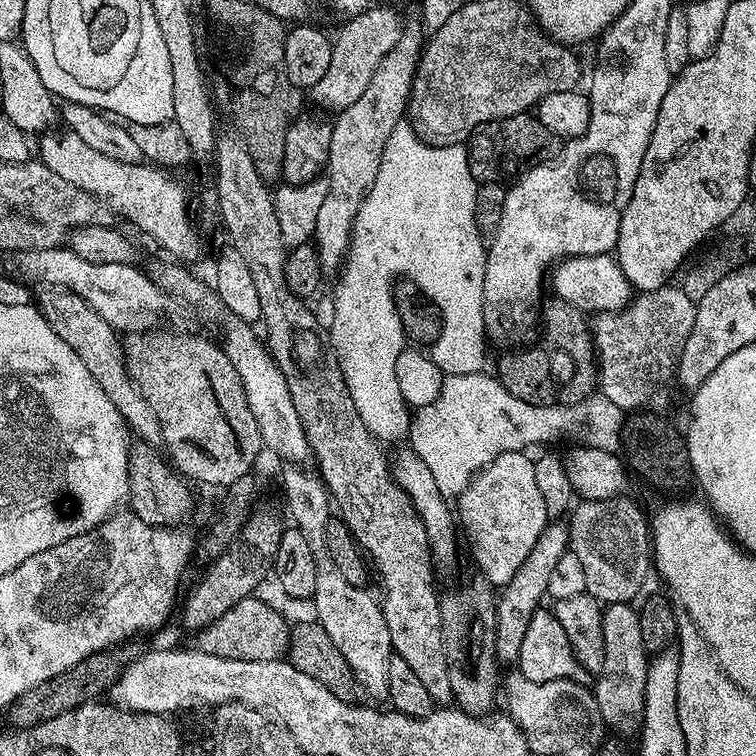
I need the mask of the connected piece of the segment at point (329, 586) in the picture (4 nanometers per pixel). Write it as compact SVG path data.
M294 462L285 463L282 467L282 484L286 496L286 508L289 516L292 518L291 523L299 530L299 533L305 536L306 542L309 543L309 549L314 555L315 570L317 571L317 581L314 582L315 594L312 599L316 613L317 623L320 623L326 634L329 634L331 642L338 650L342 651L342 656L346 658L347 664L351 666L352 673L356 678L357 687L375 703L382 703L388 700L389 683L387 681L387 667L389 658L394 655L392 643L390 642L390 630L386 624L384 609L381 603L368 593L368 590L358 588L352 583L347 582L346 578L338 571L338 566L331 561L330 550L326 547L326 522L332 515L331 496L324 485L324 481L317 473L304 470L301 465Z

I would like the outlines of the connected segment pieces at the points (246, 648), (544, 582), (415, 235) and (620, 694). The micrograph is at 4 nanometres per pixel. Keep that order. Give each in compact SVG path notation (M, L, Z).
M253 594L242 598L216 621L210 622L200 631L195 633L195 647L206 654L214 654L218 658L234 658L246 662L266 662L267 660L282 660L288 655L288 634L290 631L289 621L284 621L284 616L276 608L271 608L264 600L259 600L259 595Z
M553 519L544 527L534 550L530 550L530 558L522 562L518 574L508 584L499 589L496 601L496 659L501 665L515 665L520 659L522 638L526 638L526 629L530 626L530 618L541 611L543 600L548 596L551 573L562 558L564 552L569 551L568 524L563 519Z
M401 122L398 126L394 126L390 138L386 138L386 150L382 150L382 166L378 166L378 178L374 178L374 186L370 186L370 190L358 210L358 218L352 227L352 241L348 247L348 255L345 256L344 263L339 269L338 277L340 276L340 281L337 282L336 293L332 296L332 332L330 328L330 343L333 351L336 352L336 358L340 363L342 374L346 378L346 386L350 390L350 398L354 398L354 406L358 406L358 414L362 418L362 422L366 422L366 430L370 430L370 434L385 445L392 444L395 440L402 439L403 441L409 435L413 415L408 404L402 398L402 390L398 390L398 374L396 373L398 354L402 354L406 347L406 337L402 330L402 322L398 318L394 287L392 288L392 283L399 276L405 276L406 279L413 280L417 284L413 285L440 310L442 330L439 331L438 338L430 346L432 361L435 362L435 365L438 366L440 371L446 376L449 374L466 375L468 373L483 373L485 371L484 267L486 266L486 240L482 233L476 229L476 219L474 218L474 202L476 201L477 187L478 182L470 174L468 149L464 144L451 144L450 146L428 144L416 135L411 123Z
M631 603L609 604L604 608L602 618L602 642L604 657L602 670L594 680L594 695L598 710L609 729L617 727L622 732L639 733L640 721L644 718L644 695L646 694L646 674L650 663L650 653L642 642L639 614Z

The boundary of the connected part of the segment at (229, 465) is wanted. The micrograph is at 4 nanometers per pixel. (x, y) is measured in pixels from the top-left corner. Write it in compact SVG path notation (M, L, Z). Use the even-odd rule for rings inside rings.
M149 330L139 334L132 334L123 341L124 361L128 367L128 376L138 386L142 398L146 398L150 410L154 410L154 418L158 418L160 423L160 438L166 451L167 459L170 461L173 469L180 476L194 482L197 480L200 484L213 484L219 490L227 489L229 484L238 482L238 478L249 475L253 471L252 467L256 464L260 452L264 448L264 439L258 430L258 422L254 419L254 413L250 410L250 402L246 402L246 390L242 386L242 378L238 378L238 370L230 362L230 358L225 354L223 347L219 343L211 344L208 340L203 340L200 336L179 336L178 333L160 332L161 330Z

